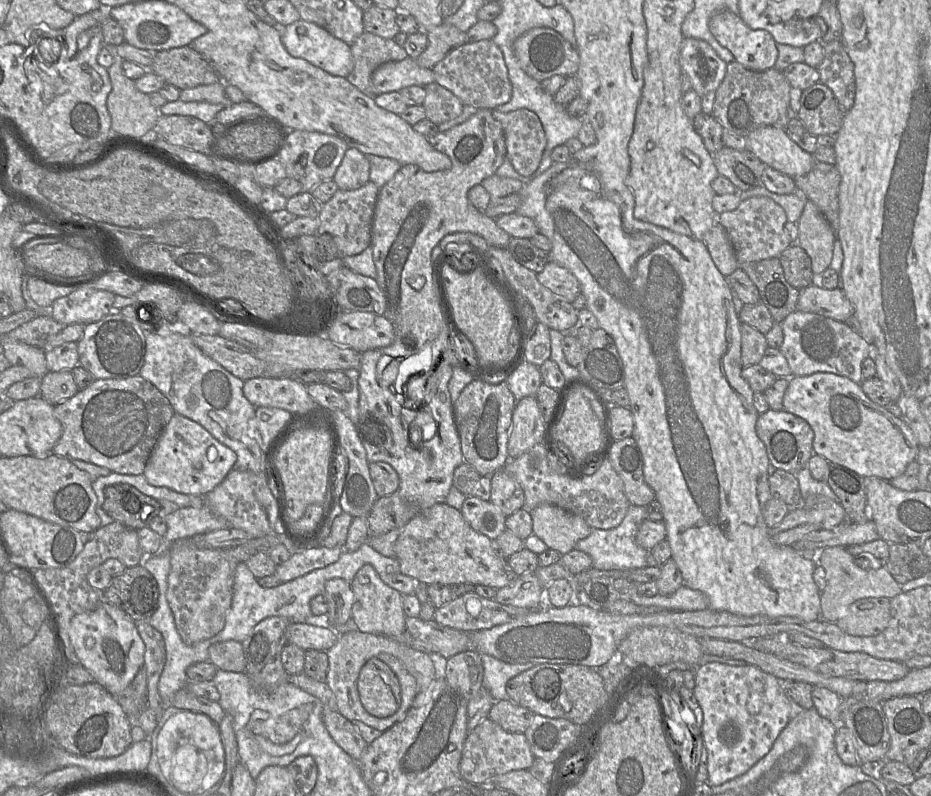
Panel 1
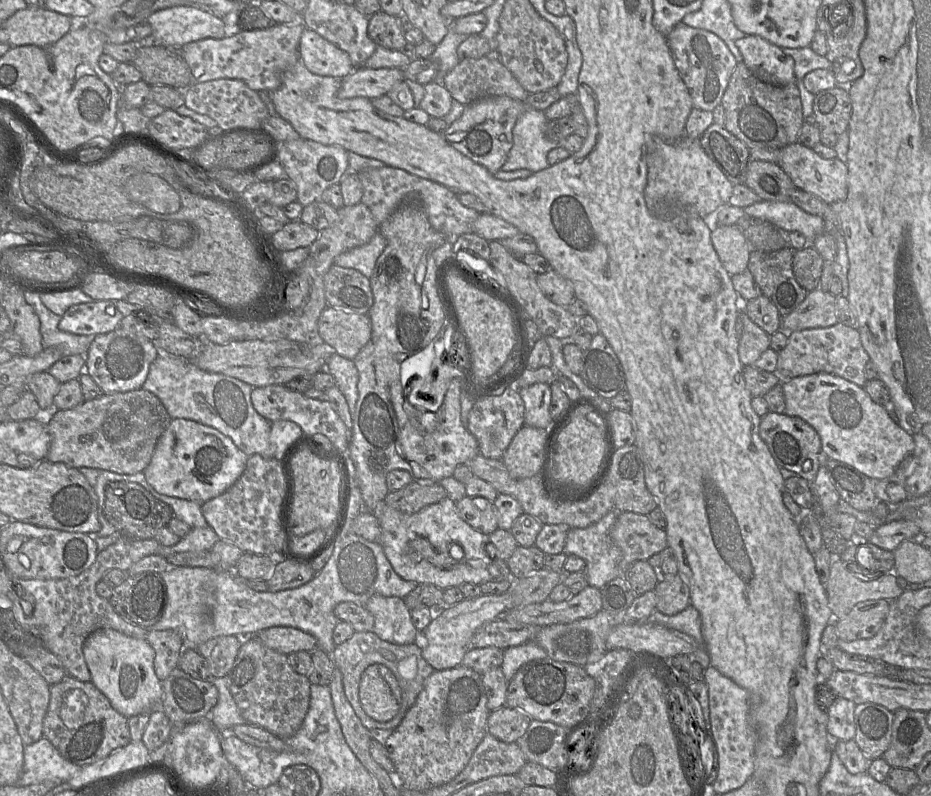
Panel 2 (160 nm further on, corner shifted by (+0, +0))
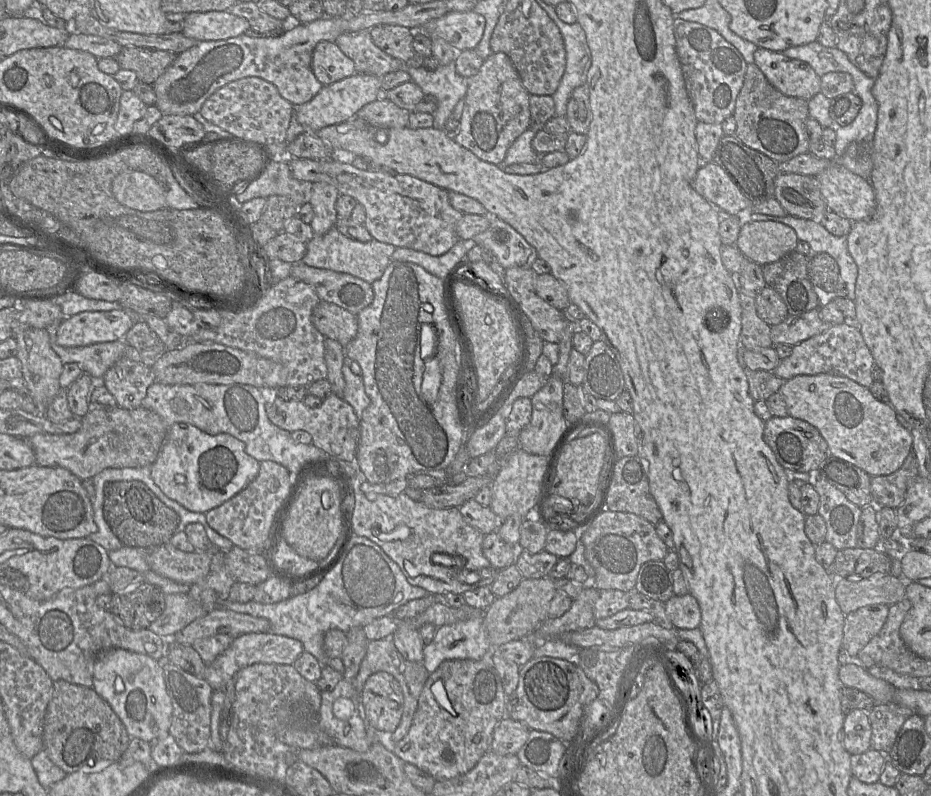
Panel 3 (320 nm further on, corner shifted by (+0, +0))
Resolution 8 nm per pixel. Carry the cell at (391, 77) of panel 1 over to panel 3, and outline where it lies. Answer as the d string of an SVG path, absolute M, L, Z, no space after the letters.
M356 72L352 76L325 85L310 101L294 106L297 121L310 131L316 132L326 126L347 121L365 105L377 100L382 95L381 77Z

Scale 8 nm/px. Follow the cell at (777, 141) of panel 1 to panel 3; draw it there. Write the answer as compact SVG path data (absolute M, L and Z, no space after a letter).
M838 164L814 177L828 209L850 221L866 221L874 216L875 192L867 179Z

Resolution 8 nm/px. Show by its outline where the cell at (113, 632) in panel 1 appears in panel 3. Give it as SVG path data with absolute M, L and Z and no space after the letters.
M124 649L108 650L94 664L93 689L111 706L131 738L155 743L169 734L172 702L161 662Z

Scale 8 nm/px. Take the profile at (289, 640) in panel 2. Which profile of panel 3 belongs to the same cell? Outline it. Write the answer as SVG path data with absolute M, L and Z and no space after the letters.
M270 632L242 634L234 638L232 644L212 663L207 664L204 679L213 690L223 690L226 693L227 684L239 670L256 663L293 665L303 651L303 644L299 640L287 636Z

